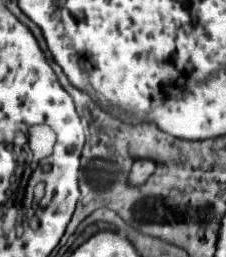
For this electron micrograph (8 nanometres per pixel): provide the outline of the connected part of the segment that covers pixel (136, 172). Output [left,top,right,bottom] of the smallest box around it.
[130,158,156,184]

